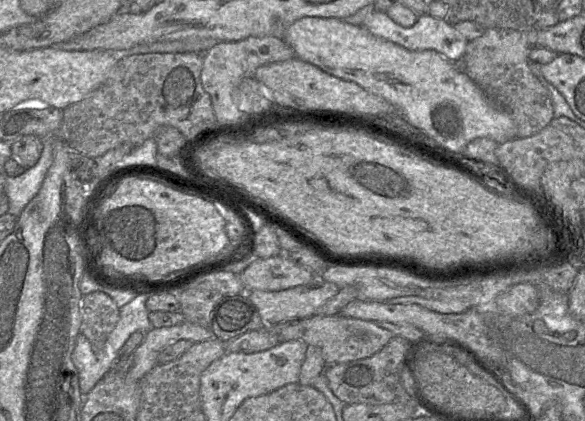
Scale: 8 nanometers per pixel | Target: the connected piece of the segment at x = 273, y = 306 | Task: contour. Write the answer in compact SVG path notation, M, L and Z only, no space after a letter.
M315 275L313 283L281 291L246 291L248 298L257 308L264 327L278 323L309 318L339 291L333 283Z

